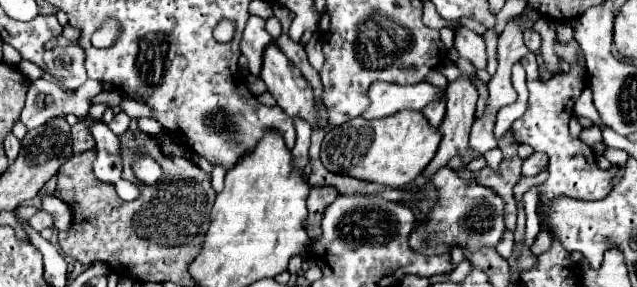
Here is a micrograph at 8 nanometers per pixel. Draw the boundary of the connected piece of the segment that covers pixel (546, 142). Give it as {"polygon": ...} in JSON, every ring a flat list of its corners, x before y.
{"polygon":[[580,51,580,65,574,65,570,73,560,73,552,77,550,81,540,81,538,69,536,69,536,55,528,53,522,59,522,65,528,75,528,109,526,113,512,125,514,137,518,143,528,143,536,151,544,151,550,157,550,171,548,179,538,189,538,205,544,207,544,203,552,203,552,199,564,195,570,199,582,199,582,201,598,201,604,199,612,191,612,181,618,173,618,165,612,165,610,171,602,171,596,165,594,151,584,145,580,139,574,139,568,131,568,121,574,113,574,101,580,97,580,93,586,87,586,67,584,67,584,55]]}

